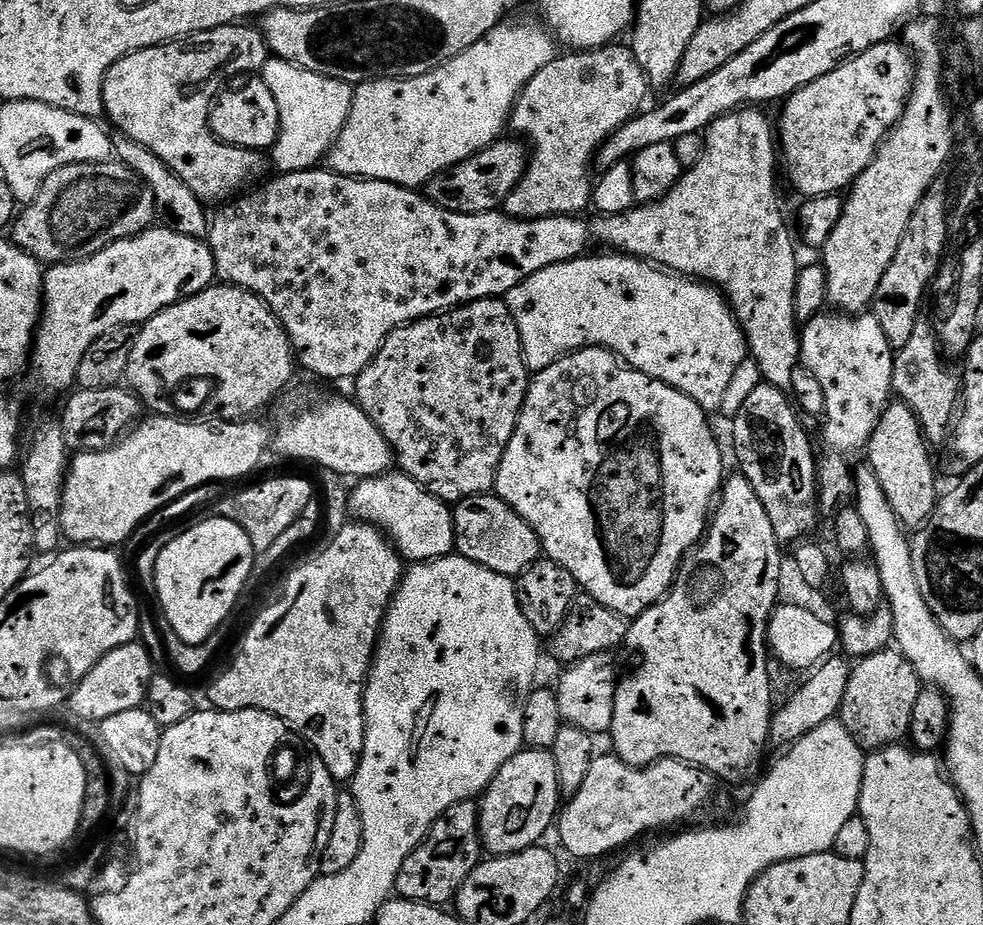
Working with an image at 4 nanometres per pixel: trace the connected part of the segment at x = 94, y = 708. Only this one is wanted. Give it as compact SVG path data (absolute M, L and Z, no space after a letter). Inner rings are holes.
M140 642L118 646L110 650L110 654L98 658L94 670L90 670L90 674L86 674L82 682L78 682L78 686L68 697L67 707L72 707L72 712L78 719L89 720L92 726L99 726L114 714L145 707L153 675L152 656Z

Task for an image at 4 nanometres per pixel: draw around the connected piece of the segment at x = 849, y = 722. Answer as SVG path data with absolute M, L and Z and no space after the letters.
M885 650L870 654L848 673L846 698L842 698L838 719L862 749L879 750L899 745L910 730L914 702L918 702L921 687L919 674L903 652Z

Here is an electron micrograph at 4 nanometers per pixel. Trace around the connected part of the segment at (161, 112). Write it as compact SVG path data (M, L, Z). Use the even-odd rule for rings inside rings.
M240 22L227 24L209 32L196 32L182 40L138 50L114 62L114 66L110 66L110 70L104 75L104 111L107 119L112 119L136 143L133 145L158 157L208 206L223 205L241 195L249 186L259 185L270 172L270 160L264 152L223 144L217 136L212 135L212 128L208 124L212 105L227 85L224 83L231 76L240 76L243 72L259 73L264 63L270 59L268 43L264 41L264 34L259 27L244 27L248 26Z

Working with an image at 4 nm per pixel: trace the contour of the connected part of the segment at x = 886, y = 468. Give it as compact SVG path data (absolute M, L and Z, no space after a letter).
M899 402L889 403L884 409L884 413L880 416L874 434L870 438L866 449L867 467L878 478L878 482L882 482L882 490L886 494L886 502L890 502L891 509L899 518L900 523L905 529L919 529L930 517L932 512L938 507L938 492L936 496L936 472L932 469L932 456L930 453L930 445L924 439L924 432L920 429L920 420L909 408Z

